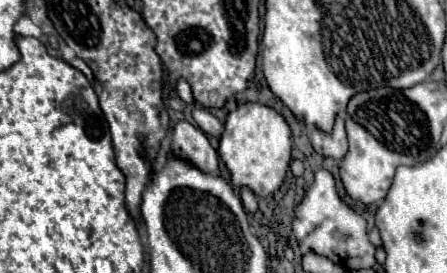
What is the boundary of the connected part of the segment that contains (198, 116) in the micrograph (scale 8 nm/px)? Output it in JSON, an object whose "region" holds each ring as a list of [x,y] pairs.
{"region":[[[192,109],[192,115],[194,115],[194,121],[198,123],[198,127],[202,131],[206,131],[208,135],[214,135],[214,137],[220,137],[222,133],[222,123],[210,115],[206,109]]]}

